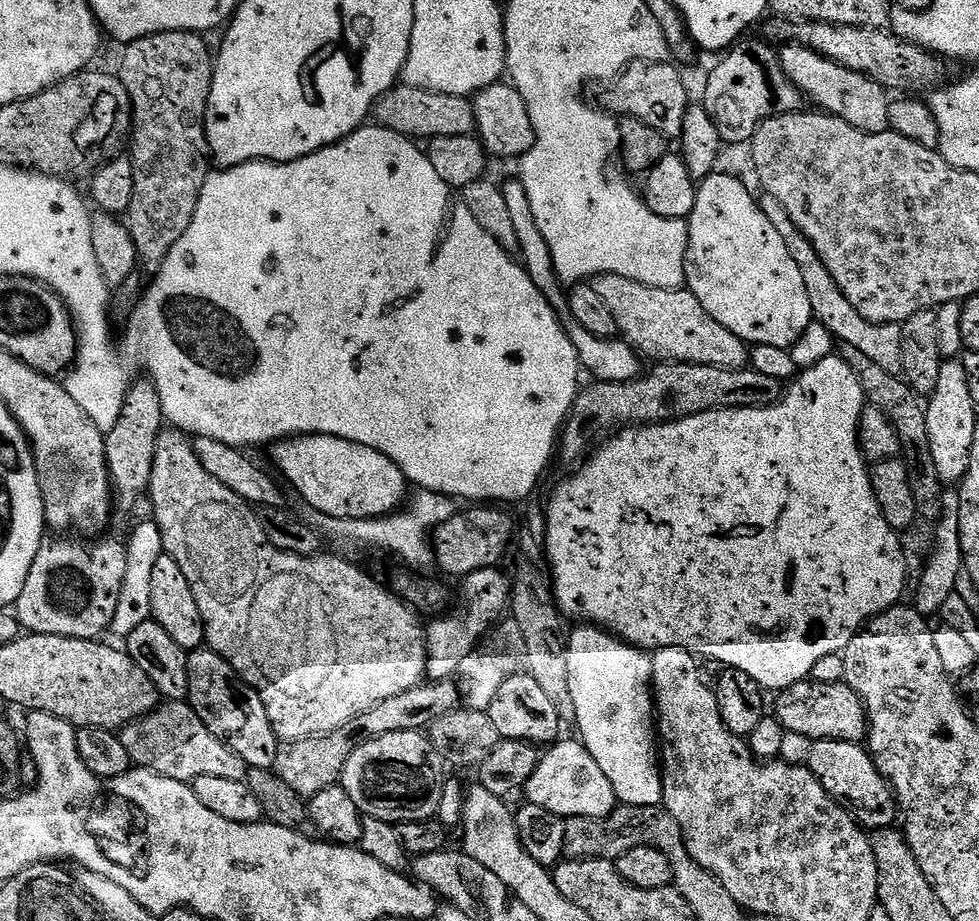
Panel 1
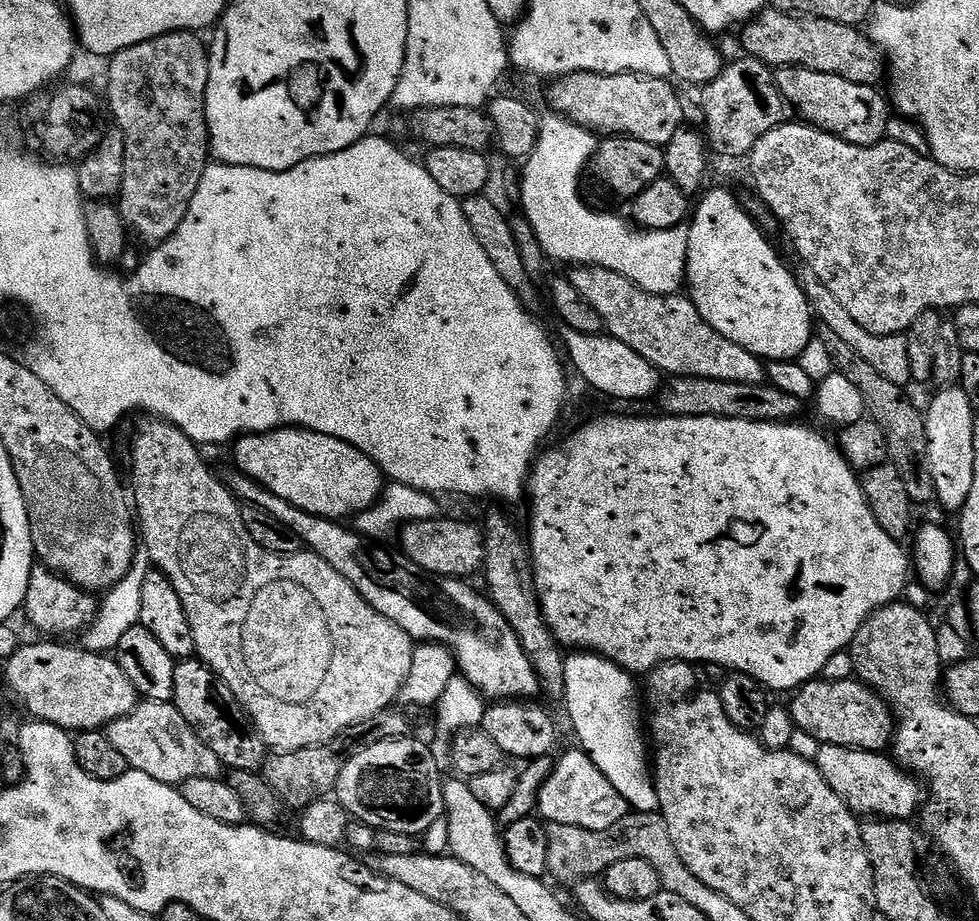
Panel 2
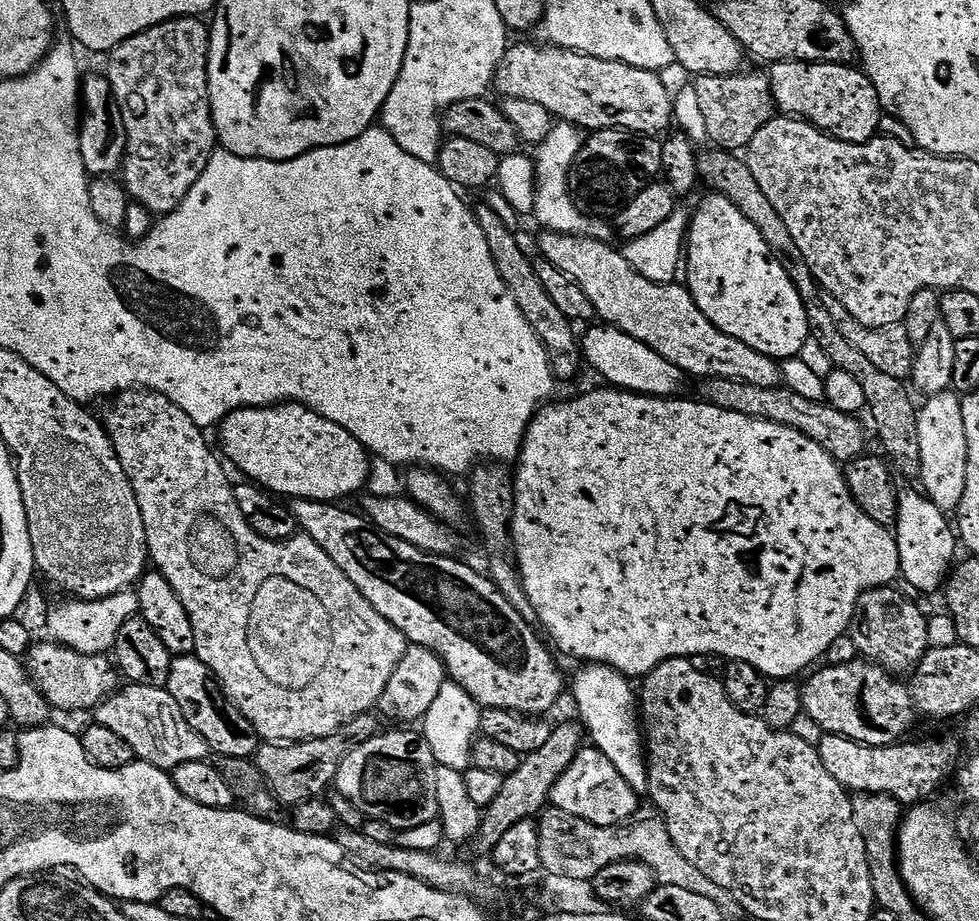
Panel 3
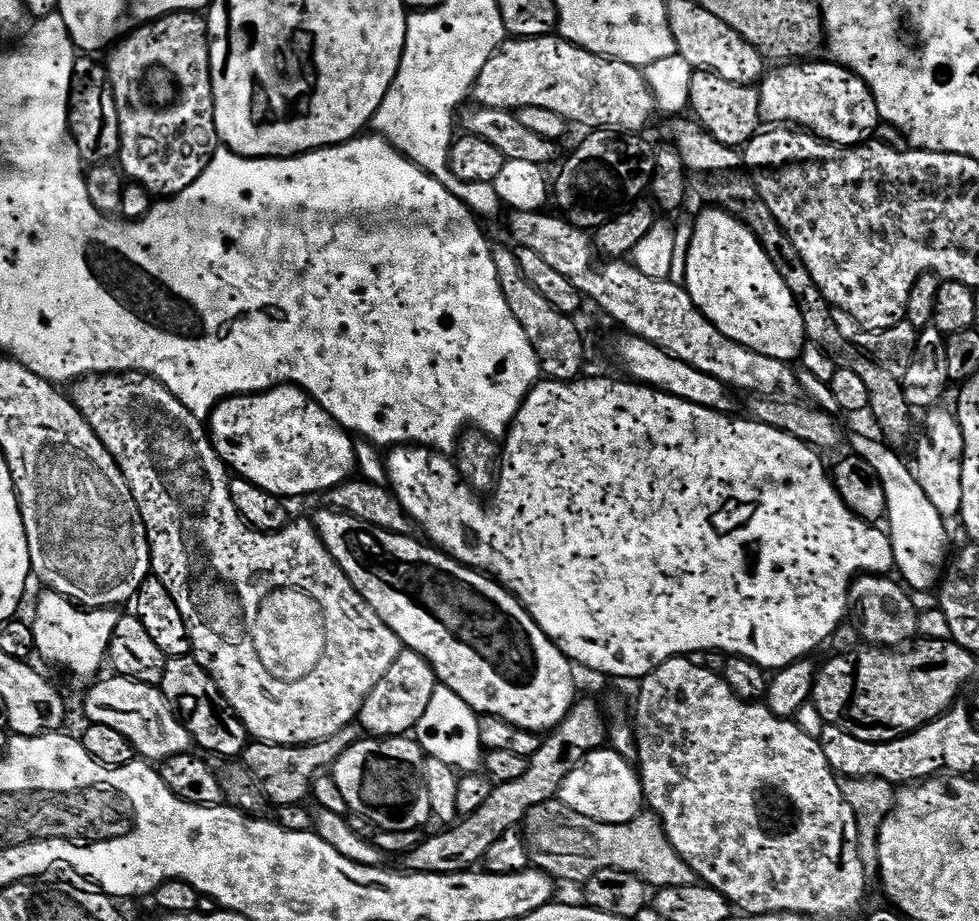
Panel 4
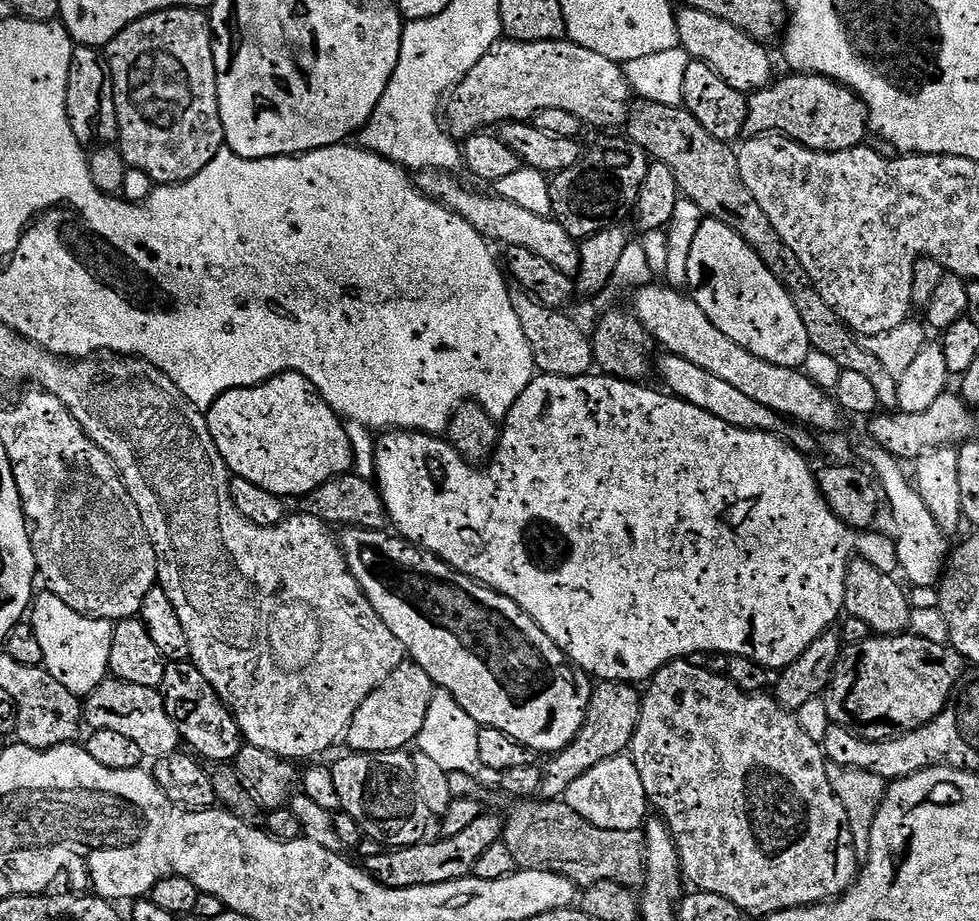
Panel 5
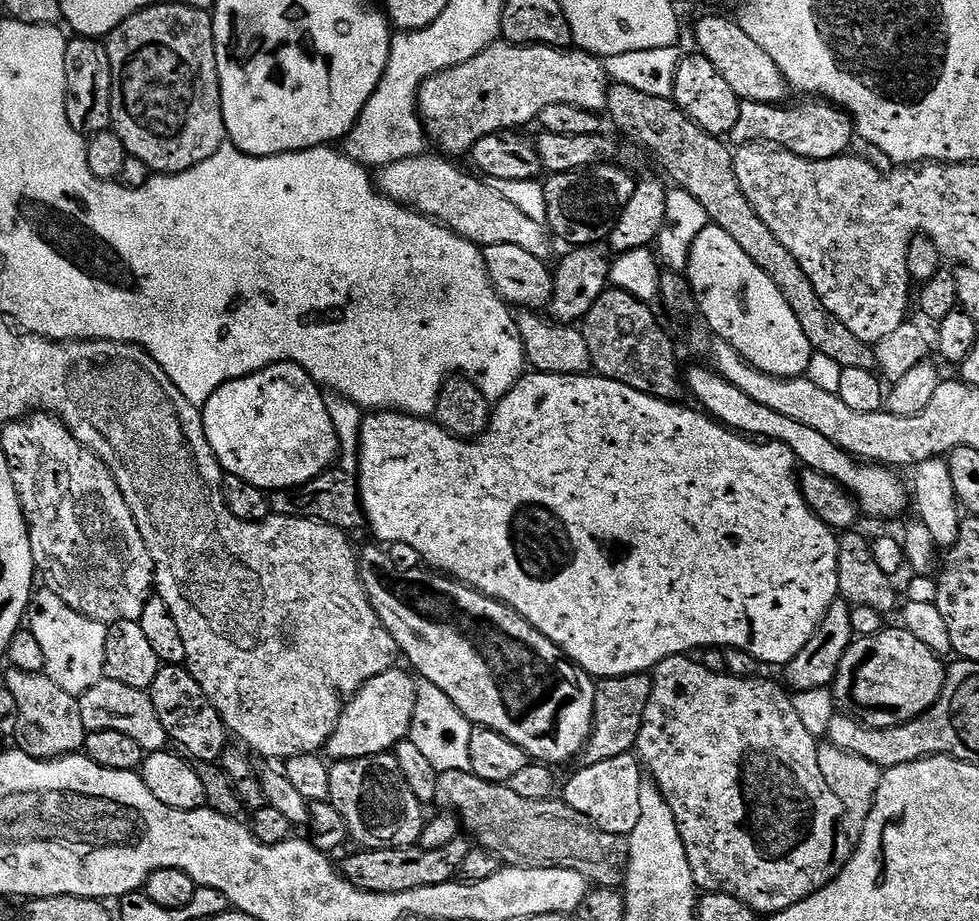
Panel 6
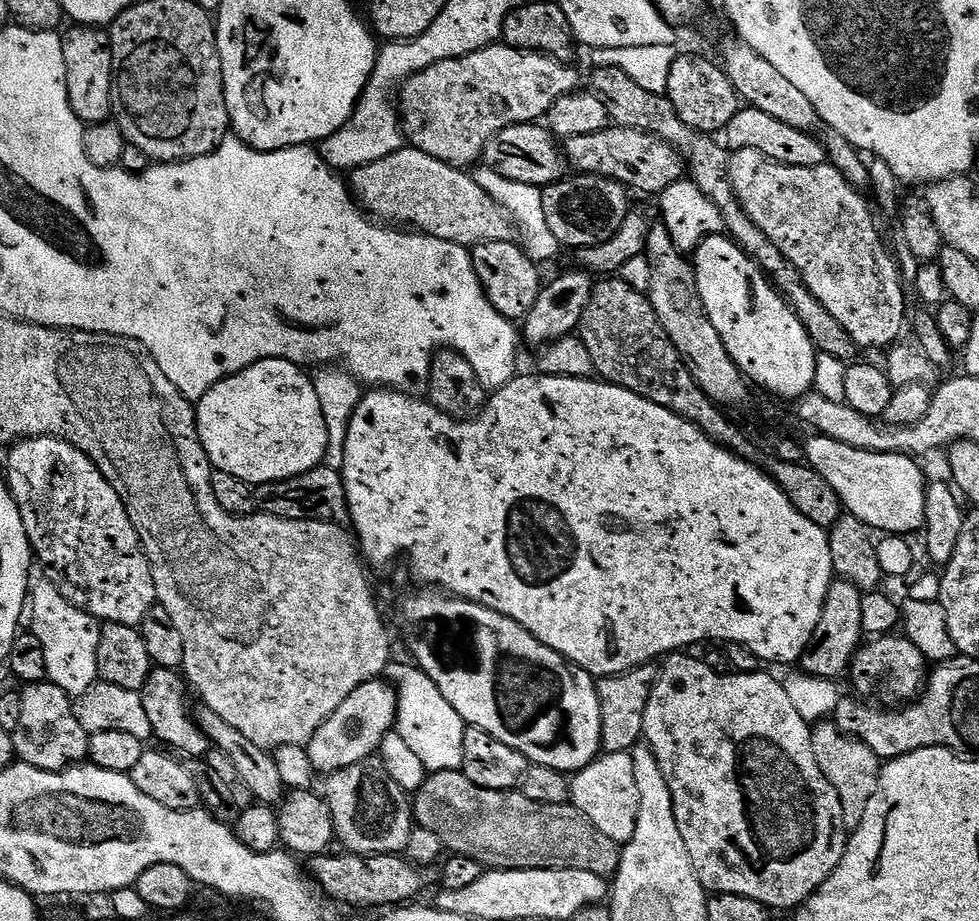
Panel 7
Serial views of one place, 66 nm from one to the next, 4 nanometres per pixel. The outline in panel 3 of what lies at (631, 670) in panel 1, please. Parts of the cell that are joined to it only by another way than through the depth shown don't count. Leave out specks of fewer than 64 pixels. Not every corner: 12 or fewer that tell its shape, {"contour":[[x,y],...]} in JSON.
{"contour":[[585,663],[570,696],[589,741],[647,793],[629,677]]}

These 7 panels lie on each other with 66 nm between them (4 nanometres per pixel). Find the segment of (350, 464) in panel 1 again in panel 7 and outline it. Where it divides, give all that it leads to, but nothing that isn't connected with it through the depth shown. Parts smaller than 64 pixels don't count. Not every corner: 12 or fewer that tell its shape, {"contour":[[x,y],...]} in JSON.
{"contour":[[259,360],[195,405],[215,471],[255,486],[323,465],[316,381]]}

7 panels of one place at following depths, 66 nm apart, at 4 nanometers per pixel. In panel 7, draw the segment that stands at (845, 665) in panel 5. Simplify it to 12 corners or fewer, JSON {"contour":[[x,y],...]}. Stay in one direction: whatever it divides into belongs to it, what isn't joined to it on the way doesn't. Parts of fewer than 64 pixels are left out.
{"contour":[[903,634],[861,643],[850,677],[861,697],[903,706],[929,661]]}

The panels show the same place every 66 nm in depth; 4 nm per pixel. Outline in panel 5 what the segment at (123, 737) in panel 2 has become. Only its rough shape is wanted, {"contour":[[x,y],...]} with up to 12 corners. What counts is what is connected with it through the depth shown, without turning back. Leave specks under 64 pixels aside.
{"contour":[[108,678],[83,701],[89,729],[118,730],[152,762],[178,726],[154,688]]}

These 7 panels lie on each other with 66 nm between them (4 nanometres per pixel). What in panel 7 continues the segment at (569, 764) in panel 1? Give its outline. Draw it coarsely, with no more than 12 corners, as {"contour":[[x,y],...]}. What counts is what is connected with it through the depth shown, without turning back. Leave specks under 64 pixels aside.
{"contour":[[609,752],[570,780],[570,802],[625,845],[638,822],[626,752]]}

